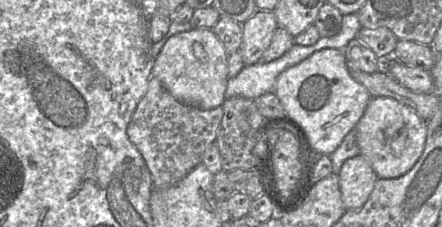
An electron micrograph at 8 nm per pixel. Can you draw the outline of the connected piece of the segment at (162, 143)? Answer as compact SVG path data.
M151 76L147 92L128 124L127 135L141 153L152 175L154 189L176 185L202 163L205 150L217 138L222 116L222 106L203 110L179 102Z

